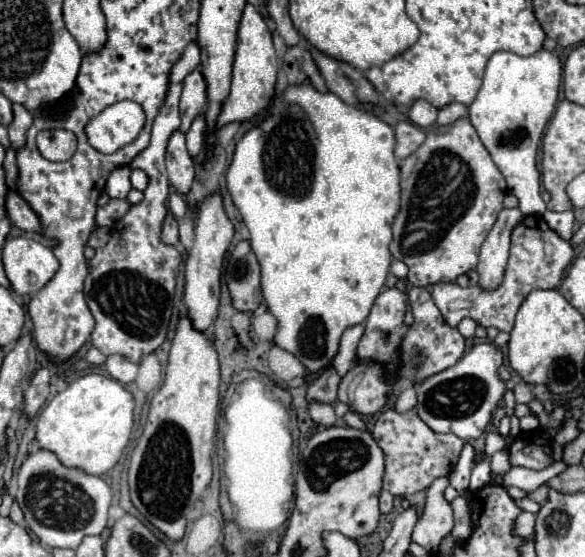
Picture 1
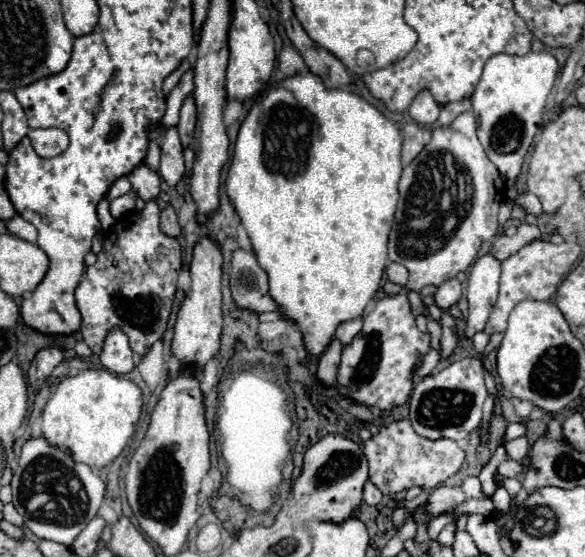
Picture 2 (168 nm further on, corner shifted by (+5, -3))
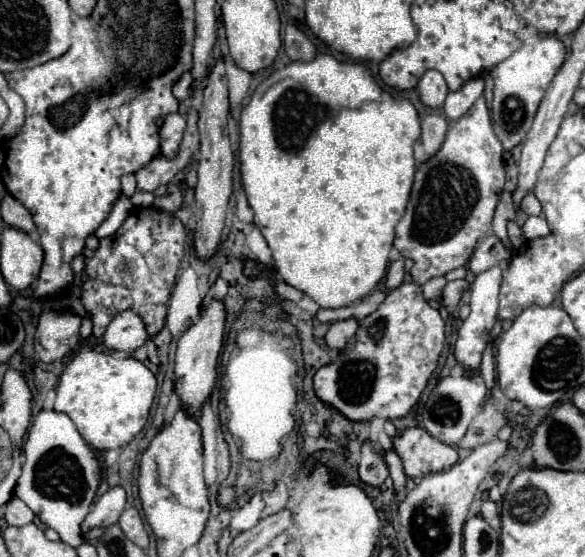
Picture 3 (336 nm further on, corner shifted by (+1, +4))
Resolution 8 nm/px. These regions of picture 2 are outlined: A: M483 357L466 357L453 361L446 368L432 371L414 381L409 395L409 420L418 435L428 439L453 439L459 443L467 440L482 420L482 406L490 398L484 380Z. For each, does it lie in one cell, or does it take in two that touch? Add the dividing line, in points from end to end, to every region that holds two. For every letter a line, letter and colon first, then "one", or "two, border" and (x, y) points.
A: one

